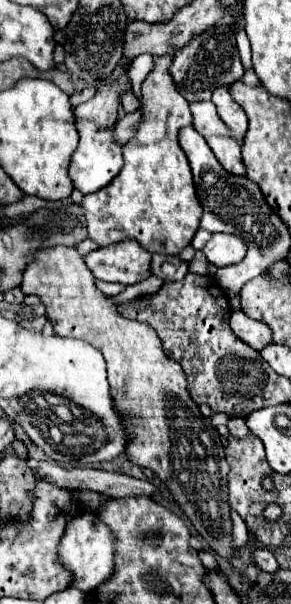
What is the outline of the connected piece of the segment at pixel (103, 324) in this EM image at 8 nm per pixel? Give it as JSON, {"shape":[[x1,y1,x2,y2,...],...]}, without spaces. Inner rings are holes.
{"shape":[[54,246,48,250,38,250,38,260,30,264,24,272,20,288,24,294,34,294,40,298,40,302,46,306,46,318,52,322,56,336,80,338,102,352,108,364,108,380,114,396,114,408,120,410,120,416,124,418,124,430,128,438,124,450,126,458,132,464,150,468,160,478,160,482,168,486,176,504,194,524,198,534,212,546,212,550,222,558,232,558,236,550,232,544,232,518,228,506,230,468,224,458,224,446,216,428,208,424,206,418,202,418,198,406,192,402,182,366,178,362,170,362,170,358,162,350,158,334,148,324,128,320,122,314,118,314,118,304,106,298,94,286,94,276,84,264,82,256,76,252,76,248]]}

